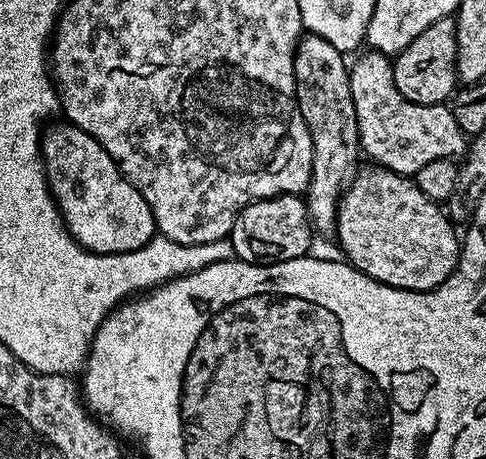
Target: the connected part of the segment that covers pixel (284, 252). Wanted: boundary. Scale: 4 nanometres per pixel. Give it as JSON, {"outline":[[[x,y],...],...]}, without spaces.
{"outline":[[[300,195],[272,196],[248,204],[237,213],[231,233],[234,257],[247,264],[278,264],[299,258],[310,251],[313,236],[315,229],[309,222],[309,212]]]}

